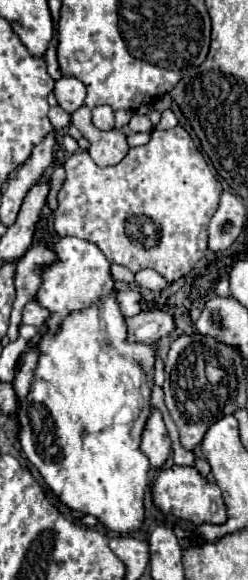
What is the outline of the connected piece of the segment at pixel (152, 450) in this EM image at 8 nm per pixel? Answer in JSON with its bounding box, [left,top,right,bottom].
[140,408,172,468]

